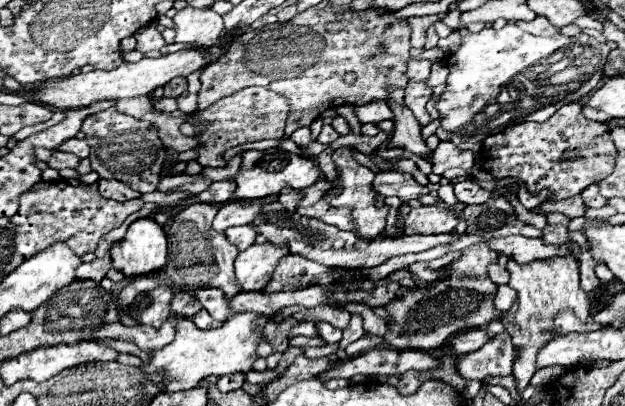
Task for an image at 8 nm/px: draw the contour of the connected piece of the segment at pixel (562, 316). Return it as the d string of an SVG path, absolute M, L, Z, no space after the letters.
M564 309L562 313L558 313L554 317L550 329L556 335L568 335L568 333L590 333L590 331L598 331L604 327L608 327L608 325L594 321L594 315L588 315L586 321L578 321L578 317L570 309Z

